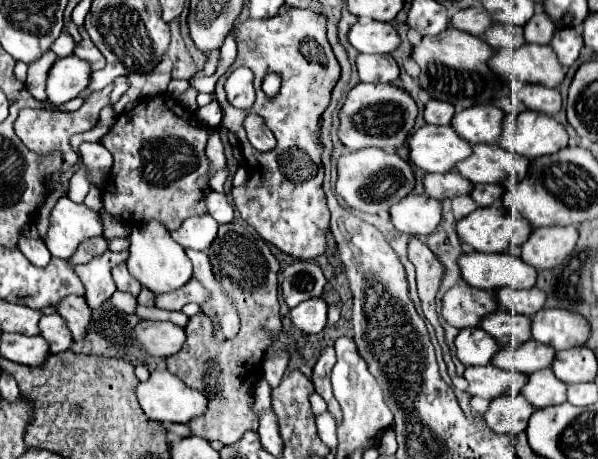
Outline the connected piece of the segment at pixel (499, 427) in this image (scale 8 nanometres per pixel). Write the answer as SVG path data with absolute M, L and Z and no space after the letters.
M499 396L491 402L485 422L497 434L517 436L527 428L527 422L535 408L523 396Z

